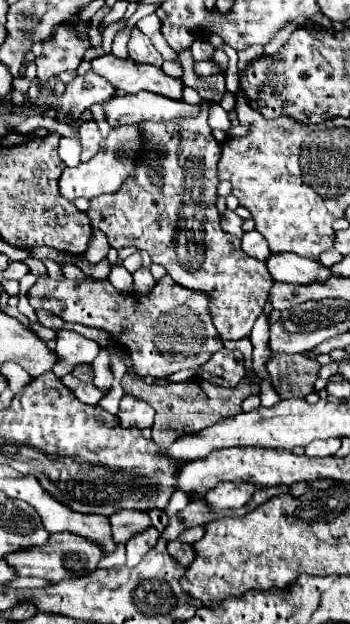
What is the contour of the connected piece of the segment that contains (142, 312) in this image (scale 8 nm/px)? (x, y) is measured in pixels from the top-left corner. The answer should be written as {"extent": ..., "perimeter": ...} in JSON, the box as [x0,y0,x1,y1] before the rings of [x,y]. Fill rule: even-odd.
{"extent":[27,276,223,378],"perimeter":[[[47,276],[37,278],[35,286],[27,292],[27,298],[35,310],[43,308],[65,322],[101,328],[115,340],[123,338],[121,346],[129,350],[131,366],[139,376],[167,378],[185,368],[199,368],[213,352],[223,348],[223,342],[211,324],[211,314],[207,314],[207,296],[197,296],[197,292],[179,288],[171,276],[159,280],[149,296],[123,296],[109,280],[57,282]]]}

